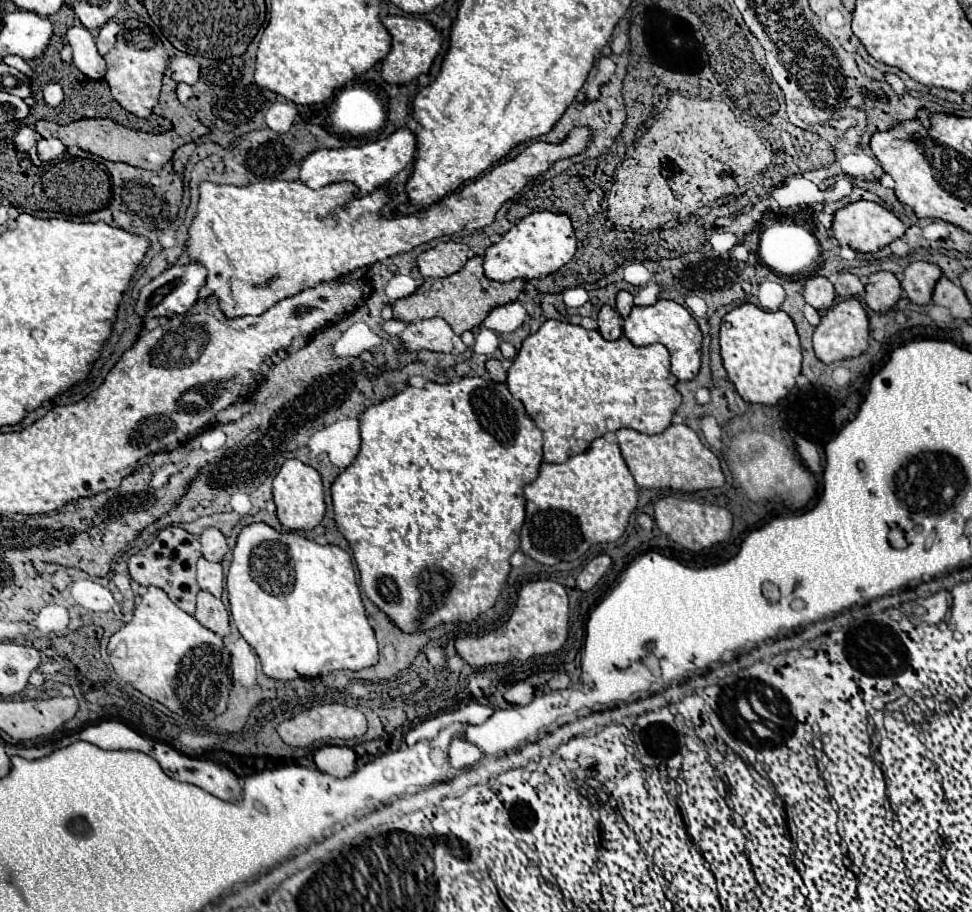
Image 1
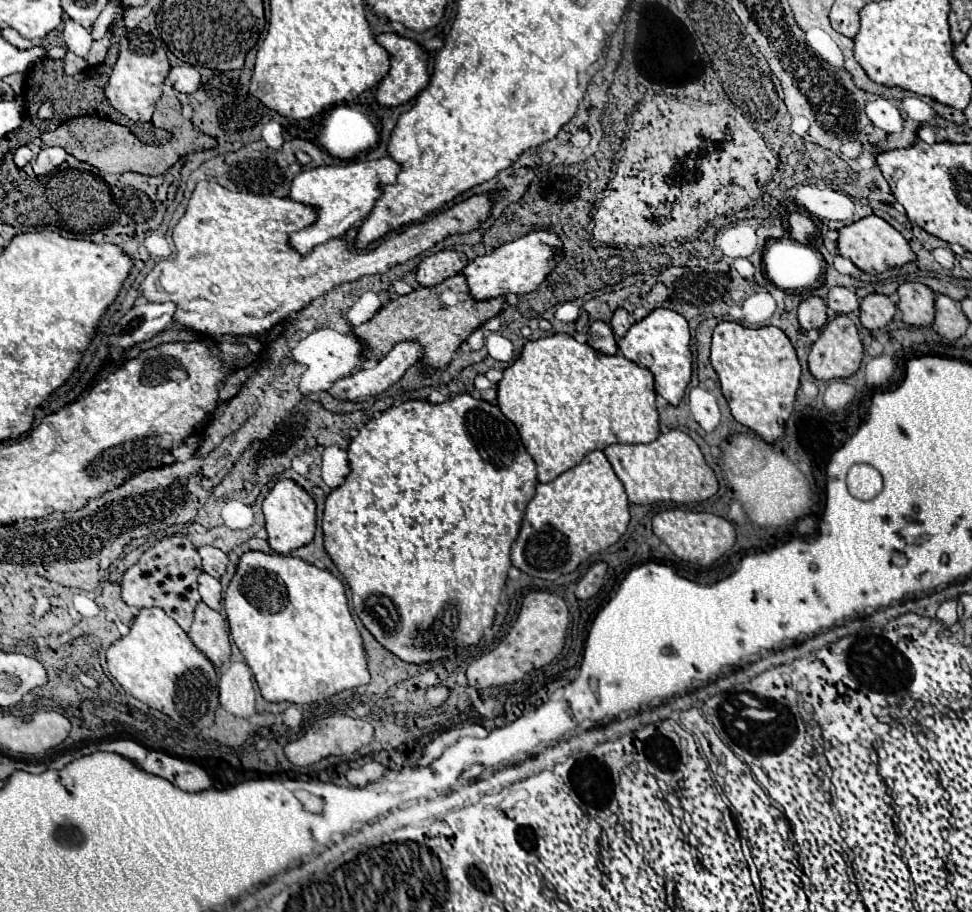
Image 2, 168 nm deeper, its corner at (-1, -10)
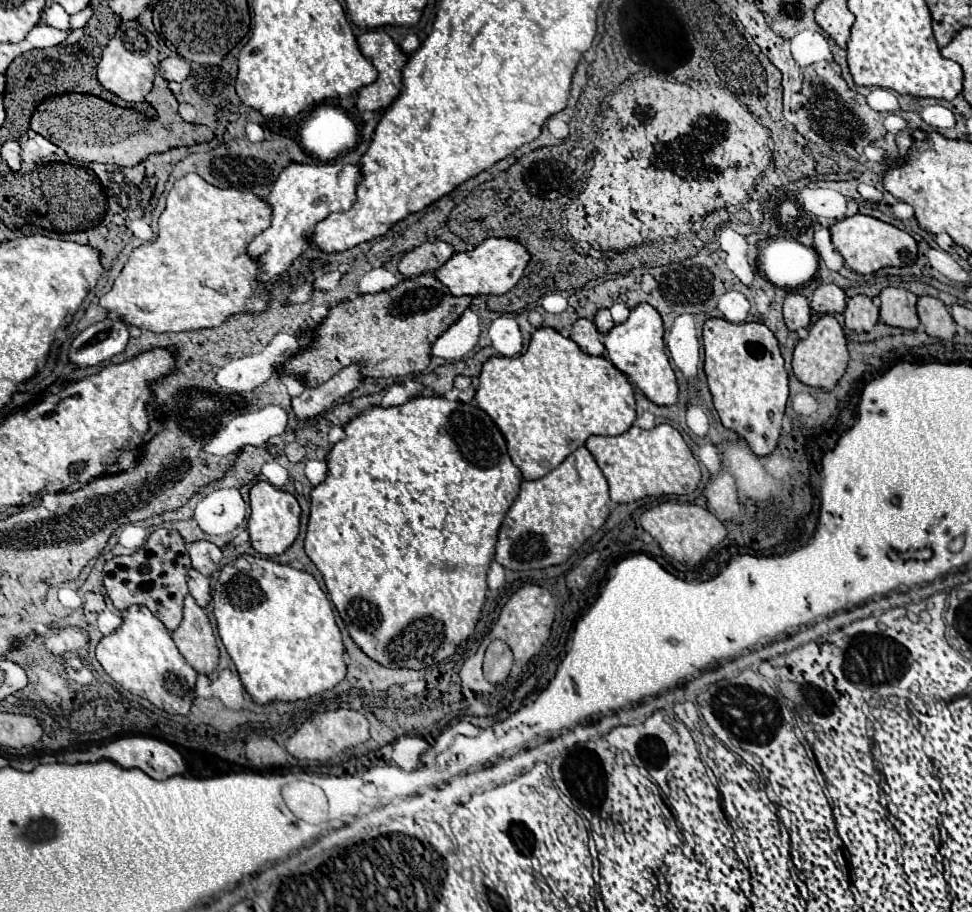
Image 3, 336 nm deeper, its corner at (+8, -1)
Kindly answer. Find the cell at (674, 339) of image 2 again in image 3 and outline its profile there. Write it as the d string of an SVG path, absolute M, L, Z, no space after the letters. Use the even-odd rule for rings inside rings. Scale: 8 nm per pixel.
M640 303L638 307L634 307L630 311L630 317L612 327L612 331L608 331L602 337L602 343L608 351L608 359L622 371L628 375L628 379L656 405L674 405L678 399L678 385L676 385L676 377L674 371L670 367L668 355L666 355L666 345L664 345L664 321L660 317L660 313L648 305L648 303Z

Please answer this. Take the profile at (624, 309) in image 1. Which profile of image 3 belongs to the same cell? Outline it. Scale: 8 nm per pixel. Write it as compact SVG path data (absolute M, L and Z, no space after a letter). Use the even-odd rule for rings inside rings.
M600 309L596 313L596 327L598 327L600 333L606 333L606 331L610 331L614 327L614 321L612 321L612 315L610 315L608 309Z

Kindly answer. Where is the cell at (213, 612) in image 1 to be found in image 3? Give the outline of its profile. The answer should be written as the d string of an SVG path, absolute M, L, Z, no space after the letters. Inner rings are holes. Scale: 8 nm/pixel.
M192 595L184 599L184 619L172 633L182 657L198 671L212 673L218 665L218 645L206 611Z

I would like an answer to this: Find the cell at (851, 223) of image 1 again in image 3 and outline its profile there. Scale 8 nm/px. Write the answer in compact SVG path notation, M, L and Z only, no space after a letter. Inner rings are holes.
M852 215L846 217L842 221L836 221L830 227L832 233L832 243L836 247L836 251L844 257L846 265L860 273L860 275L868 275L874 273L882 267L902 267L902 265L910 265L916 261L916 241L912 235L908 235L906 231L900 231L880 219L874 219L870 215Z

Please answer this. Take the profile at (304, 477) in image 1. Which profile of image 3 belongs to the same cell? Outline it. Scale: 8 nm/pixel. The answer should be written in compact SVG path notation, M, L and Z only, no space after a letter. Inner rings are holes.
M258 481L250 489L250 521L248 521L248 533L250 533L250 543L252 547L266 555L266 557L276 557L282 555L298 537L300 533L300 505L296 497L288 491L282 491L268 481Z

